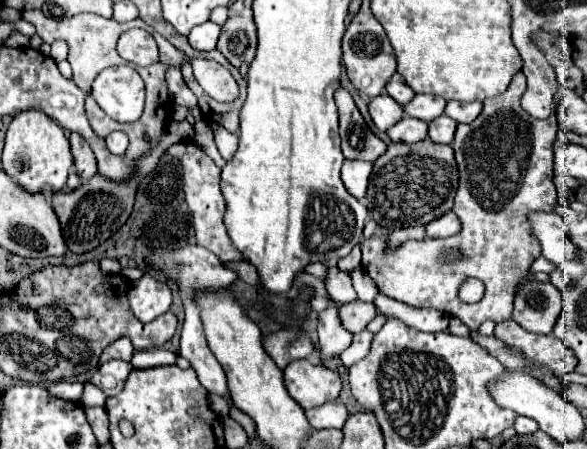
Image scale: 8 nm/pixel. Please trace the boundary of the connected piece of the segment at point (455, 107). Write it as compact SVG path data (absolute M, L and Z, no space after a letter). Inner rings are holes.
M448 101L444 113L458 123L472 123L482 113L482 103L480 101L472 101L472 103Z

